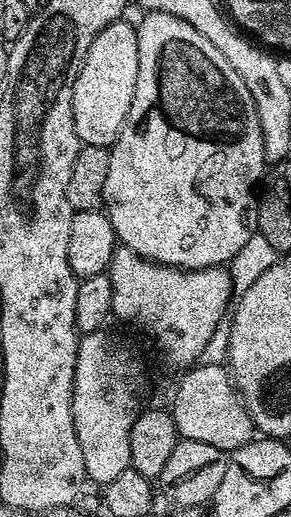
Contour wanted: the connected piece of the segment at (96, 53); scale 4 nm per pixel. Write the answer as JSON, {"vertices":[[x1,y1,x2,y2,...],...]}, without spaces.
{"vertices":[[118,20,107,24,107,28,103,28,103,32,95,36,95,40,91,40,91,48,87,48,87,56,75,80,75,92,73,93,75,132,79,141,87,146,112,147,127,120,131,100,135,96,135,80,139,72,139,40,136,25,132,21,130,23,125,21]]}

